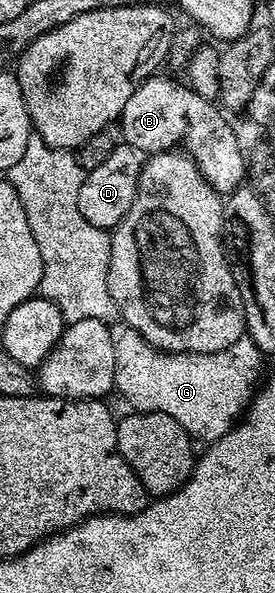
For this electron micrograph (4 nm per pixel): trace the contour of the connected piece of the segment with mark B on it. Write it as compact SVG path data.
M161 73L144 79L135 93L131 93L127 105L123 105L119 120L122 140L142 153L164 153L182 147L199 173L218 193L236 191L247 179L246 152L243 149L241 152L241 143L232 125L224 119L222 108L181 83L164 79Z

